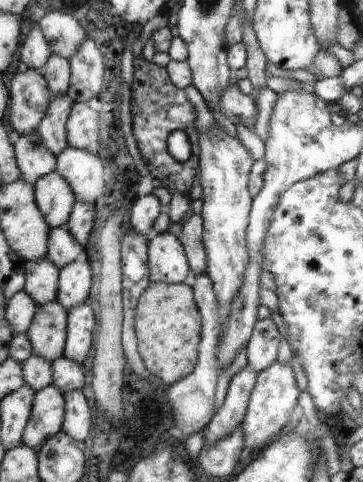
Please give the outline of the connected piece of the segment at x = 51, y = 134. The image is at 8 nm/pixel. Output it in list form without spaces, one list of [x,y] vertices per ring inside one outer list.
[[[55,96],[49,104],[48,114],[41,120],[37,128],[42,137],[42,144],[54,154],[66,150],[66,120],[69,120],[72,101],[66,96]]]

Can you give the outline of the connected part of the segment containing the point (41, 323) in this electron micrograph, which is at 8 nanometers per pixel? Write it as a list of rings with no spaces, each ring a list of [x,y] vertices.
[[[56,300],[36,306],[36,314],[26,332],[32,352],[53,363],[65,354],[68,313]]]

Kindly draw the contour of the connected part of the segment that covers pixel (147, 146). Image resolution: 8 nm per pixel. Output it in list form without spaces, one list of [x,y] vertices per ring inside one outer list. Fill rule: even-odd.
[[[142,55],[133,60],[133,66],[132,100],[130,100],[130,108],[134,106],[132,108],[132,132],[140,154],[142,154],[142,160],[156,184],[164,182],[165,185],[173,182],[175,190],[187,196],[194,184],[194,176],[198,172],[200,163],[198,158],[200,148],[198,148],[198,138],[196,128],[194,128],[196,110],[190,104],[190,100],[186,98],[184,89],[176,88],[172,84],[166,67],[160,68],[155,63],[148,62]],[[176,130],[186,132],[190,146],[192,146],[192,156],[186,162],[178,162],[168,152],[168,136]]]

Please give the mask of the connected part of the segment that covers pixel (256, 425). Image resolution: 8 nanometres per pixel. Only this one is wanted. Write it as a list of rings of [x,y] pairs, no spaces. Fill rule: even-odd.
[[[276,360],[272,366],[257,373],[246,414],[241,422],[244,437],[250,438],[254,452],[262,450],[264,446],[268,446],[272,440],[276,440],[280,436],[284,424],[288,422],[288,418],[296,406],[296,400],[298,400],[298,386],[296,386],[290,362],[281,363]]]

